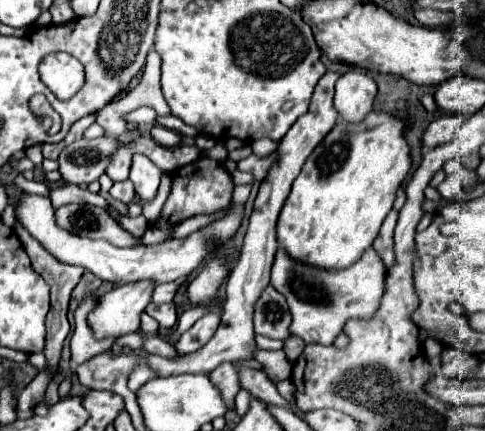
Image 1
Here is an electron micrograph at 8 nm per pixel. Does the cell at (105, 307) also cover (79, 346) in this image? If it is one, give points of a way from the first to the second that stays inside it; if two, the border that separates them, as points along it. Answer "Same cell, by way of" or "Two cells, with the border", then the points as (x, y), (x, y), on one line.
Two cells, with the border (96, 298), (96, 303), (87, 317), (90, 330), (92, 330), (93, 335), (98, 340), (106, 338), (115, 339)

